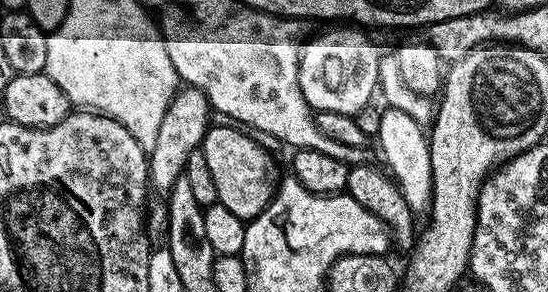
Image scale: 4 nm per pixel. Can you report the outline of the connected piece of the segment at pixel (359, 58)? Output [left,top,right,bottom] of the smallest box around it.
[298,28,380,114]

